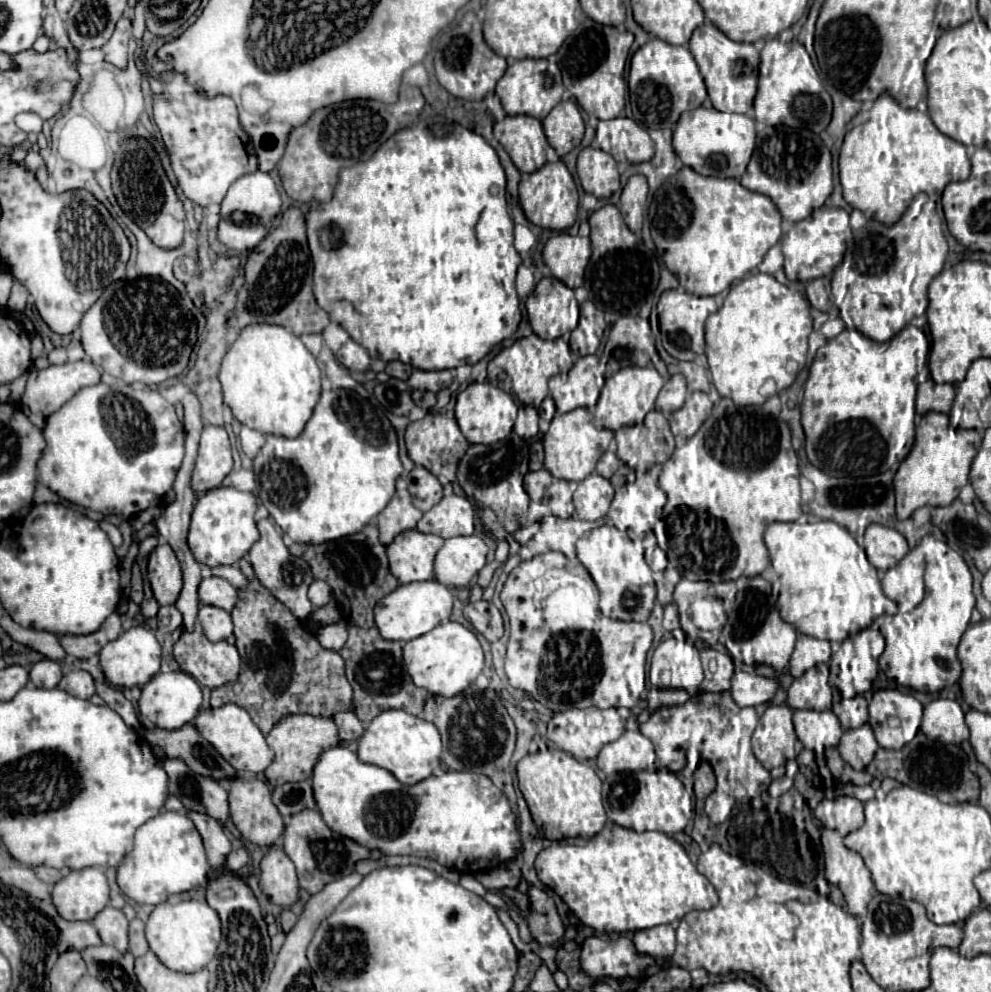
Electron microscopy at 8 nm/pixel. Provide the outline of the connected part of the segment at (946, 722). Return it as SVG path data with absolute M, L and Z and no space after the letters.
M933 700L923 708L921 732L943 744L961 744L969 738L969 728L963 720L963 710L955 700Z

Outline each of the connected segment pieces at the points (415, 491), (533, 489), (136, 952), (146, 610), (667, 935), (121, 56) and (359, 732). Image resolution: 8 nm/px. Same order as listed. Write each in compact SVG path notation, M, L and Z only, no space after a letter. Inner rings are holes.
M415 466L411 470L411 474L409 474L409 492L411 492L413 504L421 512L431 510L443 498L441 482L429 470L425 470L423 466Z
M537 470L537 472L529 472L525 476L525 490L532 503L529 505L528 513L538 513L539 511L532 510L535 507L535 502L543 502L545 496L545 490L549 488L549 484L553 482L553 476L547 472L547 470ZM533 500L533 501L532 501ZM534 502L534 503L533 503Z
M139 918L131 920L131 924L129 924L129 950L135 958L139 958L141 954L145 954L149 950L143 930L145 930L145 924Z
M145 590L145 600L143 600L143 604L141 604L141 612L143 612L143 616L145 616L145 618L155 616L155 614L157 614L157 608L159 608L159 604L157 604L157 600L153 598L151 590Z
M671 924L655 926L649 930L637 930L633 936L633 944L643 954L669 960L675 952L675 930L671 928Z
M121 18L117 22L117 28L111 36L111 40L101 48L105 54L105 60L121 70L127 66L127 42L131 38L131 22L127 18Z
M339 712L333 716L341 740L359 740L363 736L363 724L353 712Z

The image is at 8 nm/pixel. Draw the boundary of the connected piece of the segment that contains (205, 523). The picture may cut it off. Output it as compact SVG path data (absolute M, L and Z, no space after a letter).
M215 488L205 492L193 510L189 528L189 548L197 562L207 566L231 566L239 562L259 538L255 524L257 500L251 492L241 492L237 488Z

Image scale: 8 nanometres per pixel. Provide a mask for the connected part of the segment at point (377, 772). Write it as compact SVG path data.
M335 746L325 750L315 764L313 792L323 820L333 832L347 836L371 850L379 850L385 856L411 854L433 858L459 874L473 876L489 872L499 864L513 860L521 852L521 840L515 826L517 816L511 810L507 796L483 774L447 770L441 776L429 776L413 786L405 786L389 770L375 764L365 764L349 748Z

